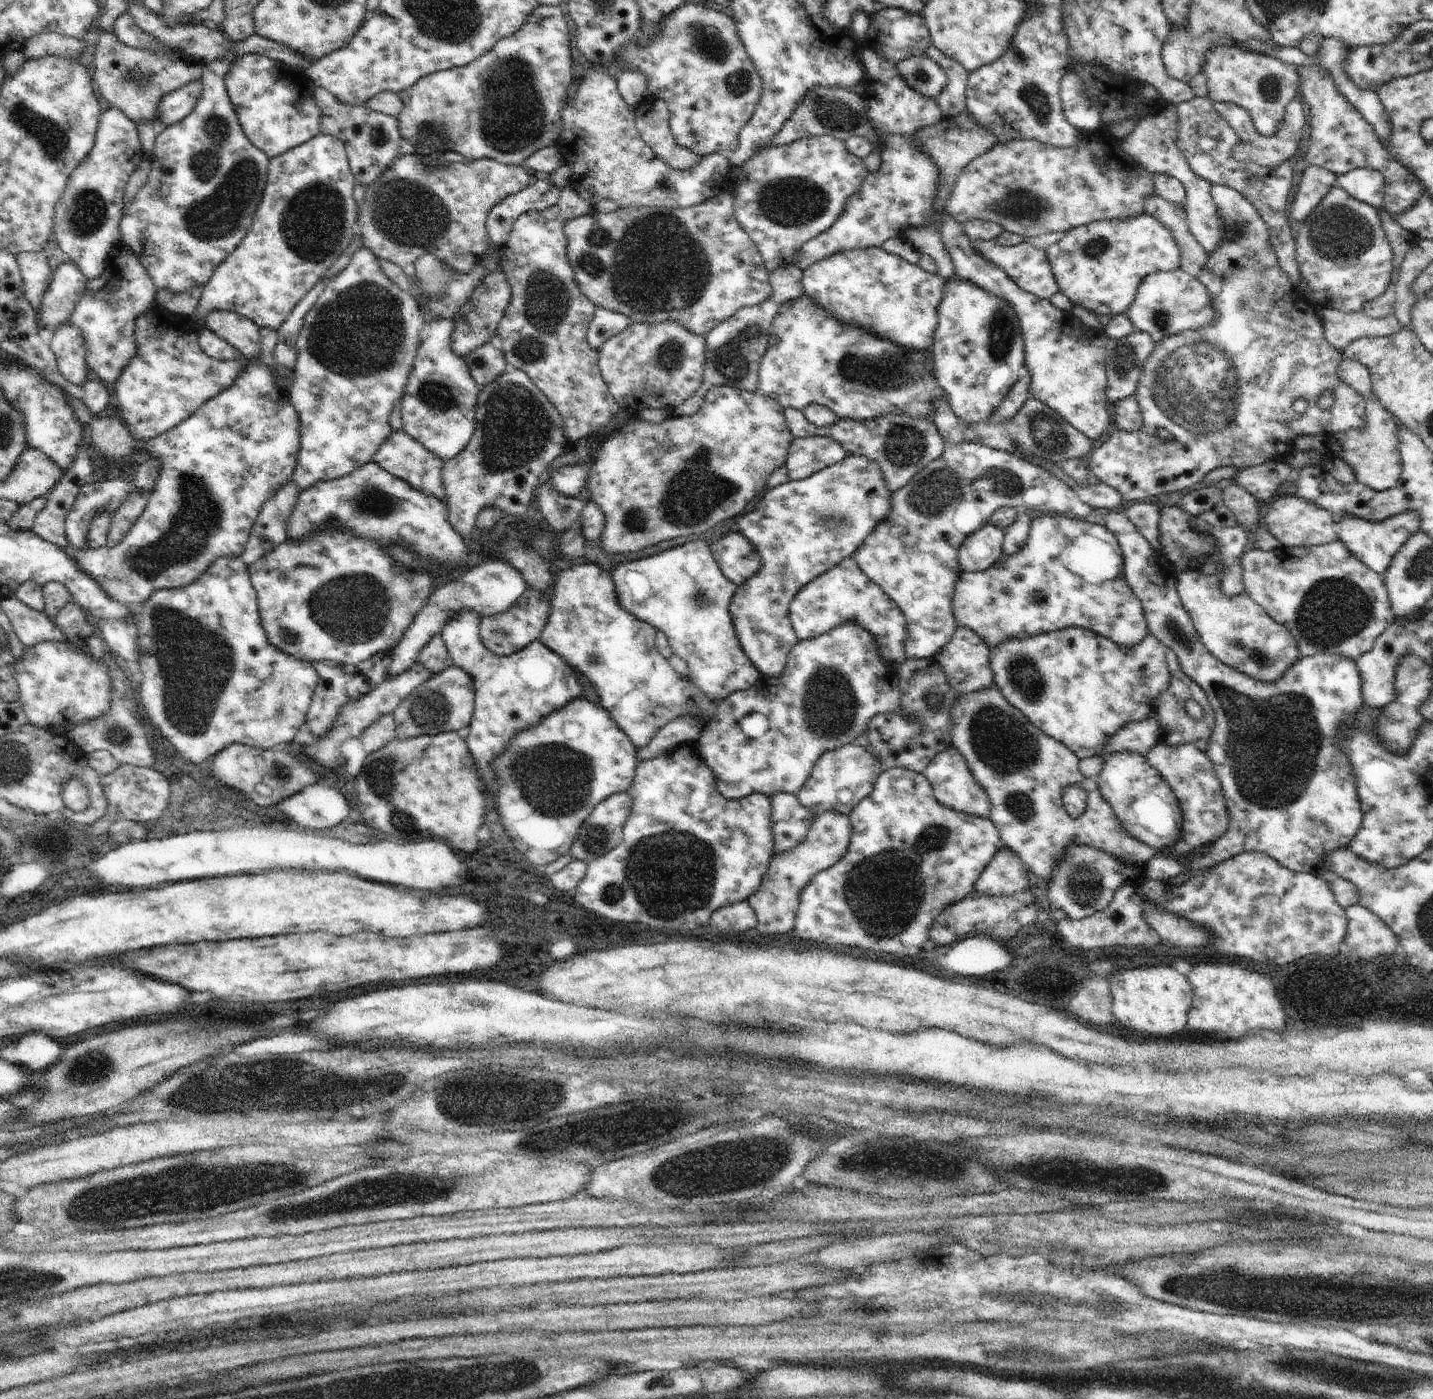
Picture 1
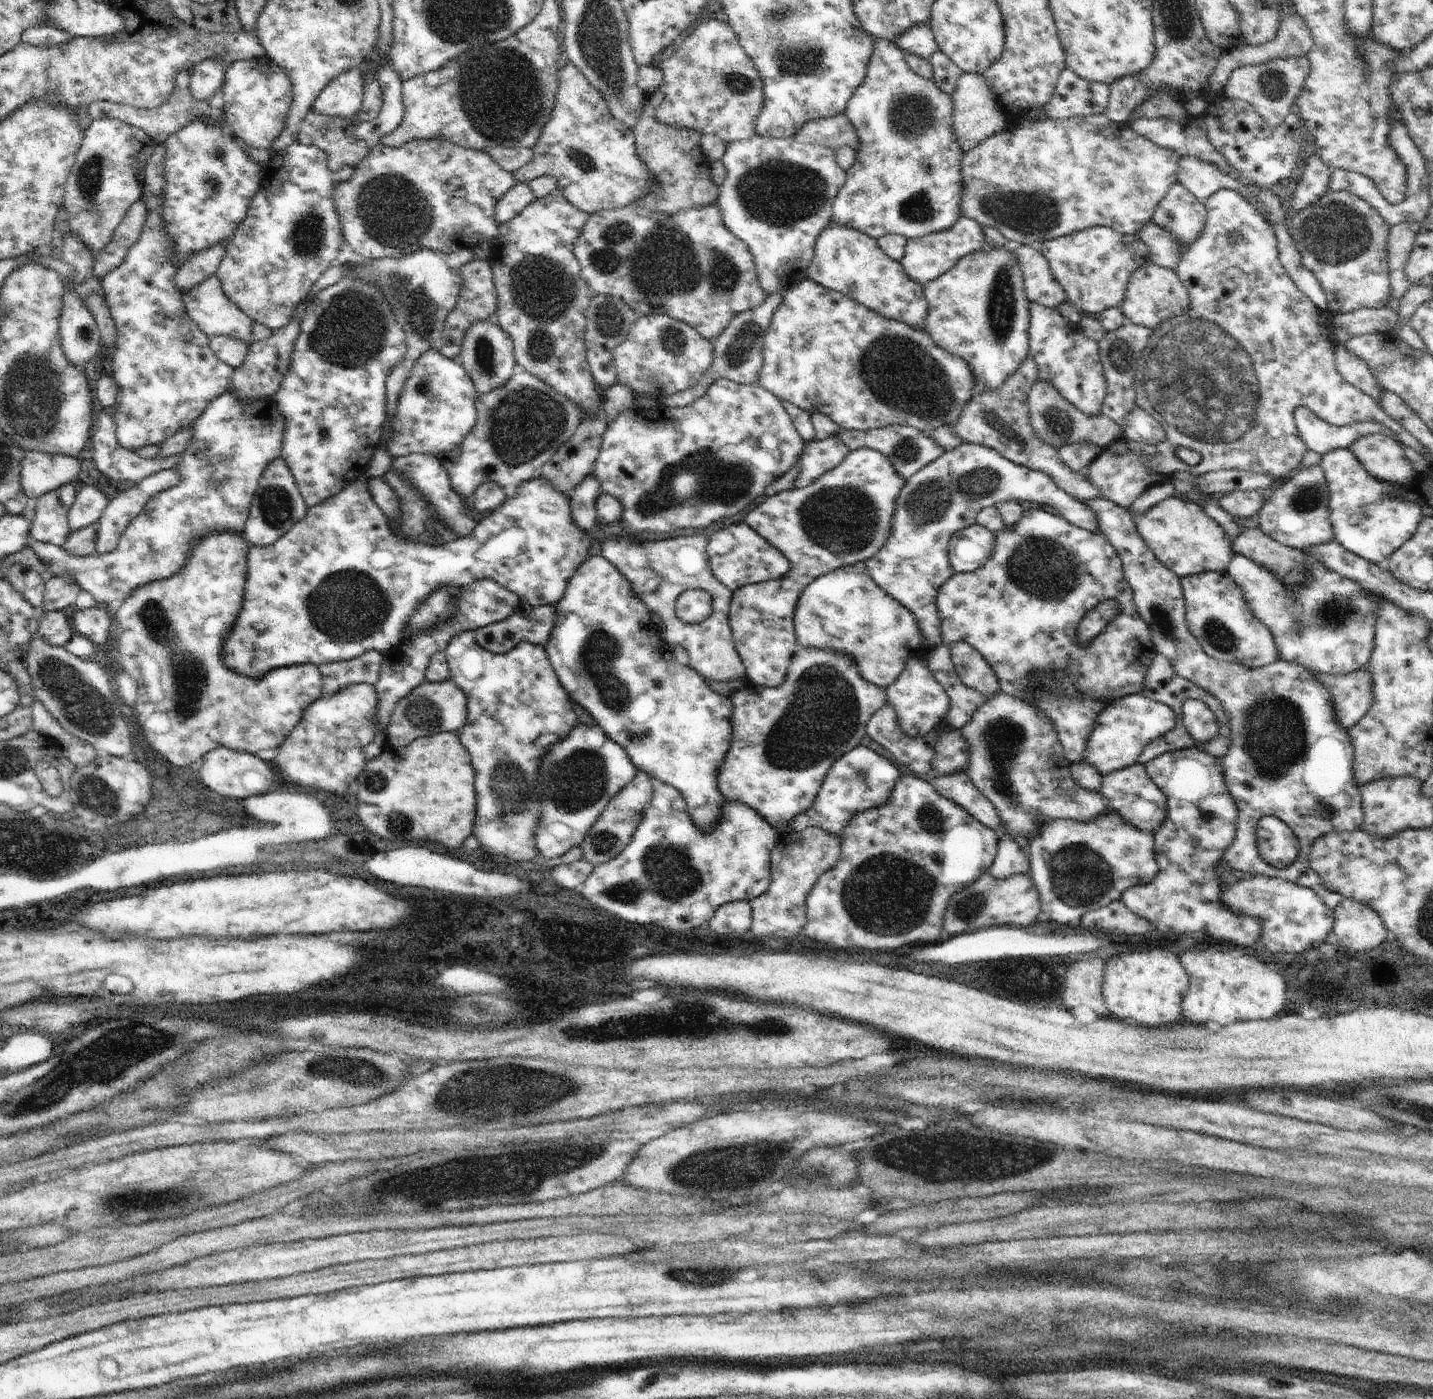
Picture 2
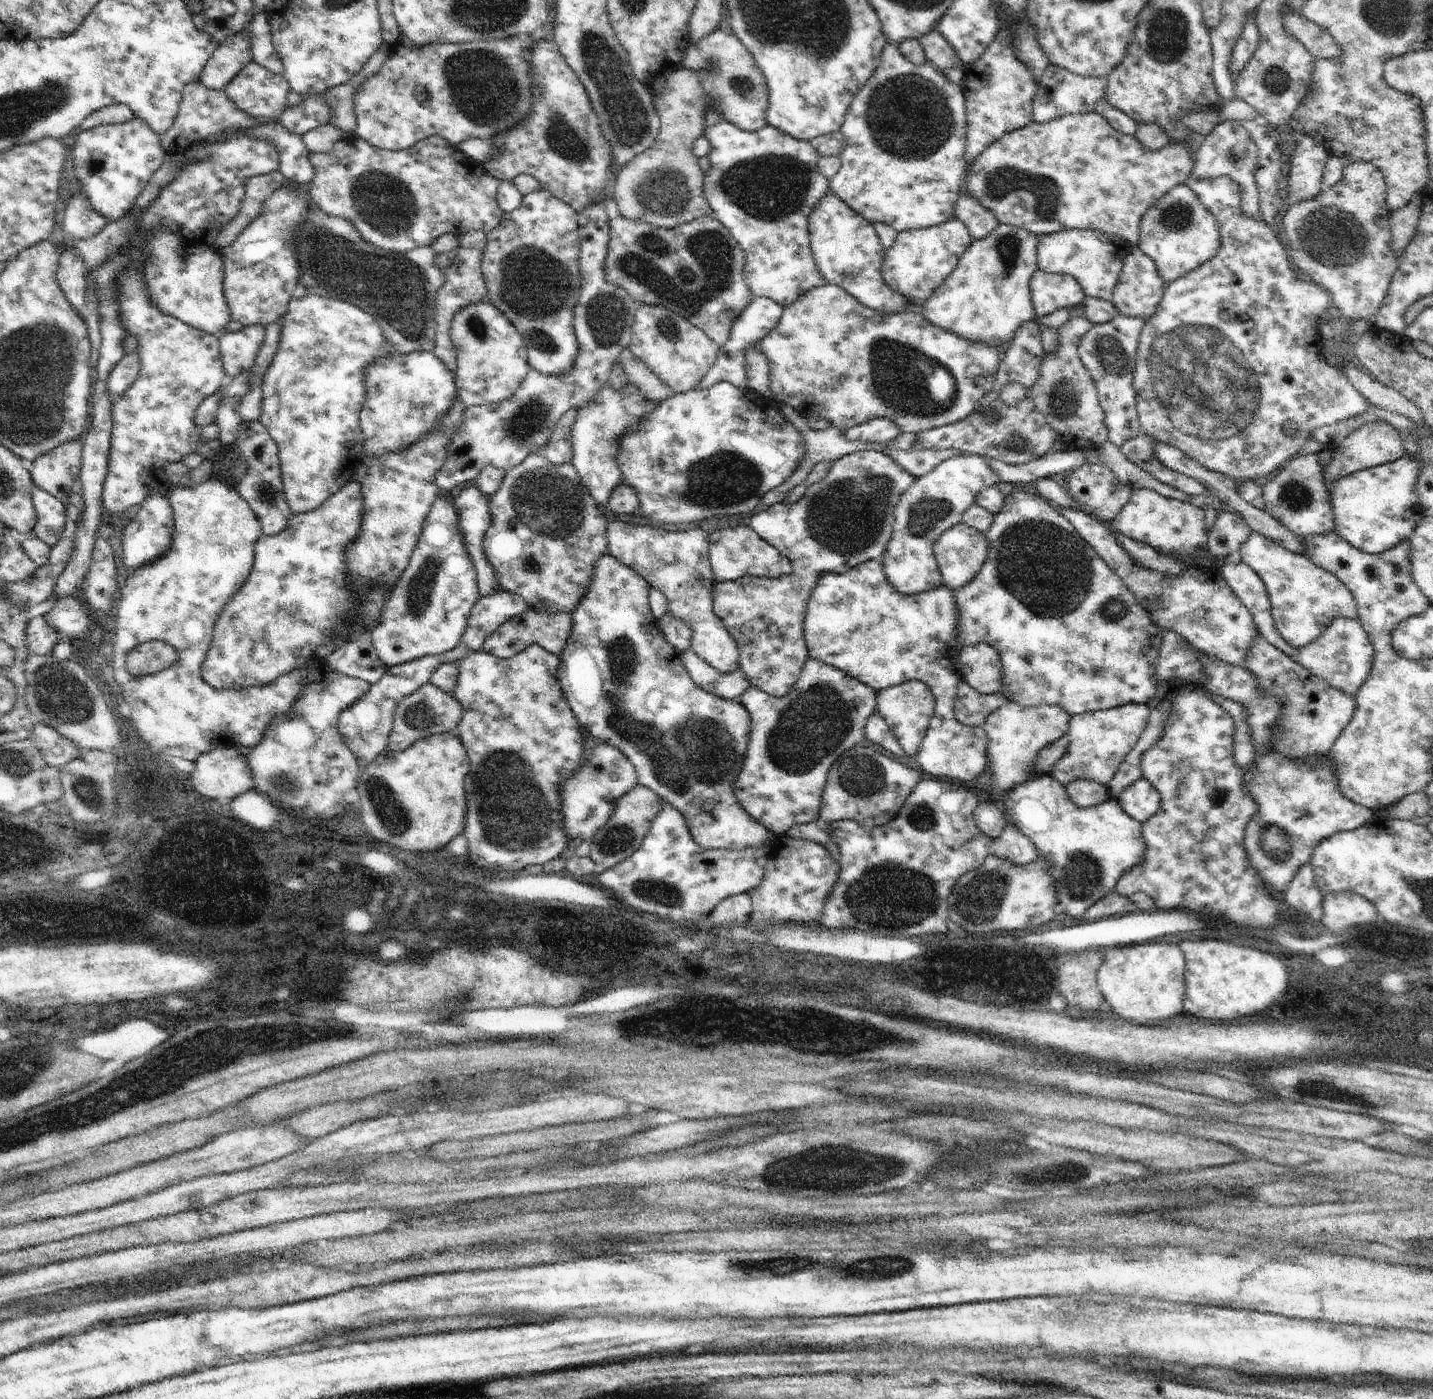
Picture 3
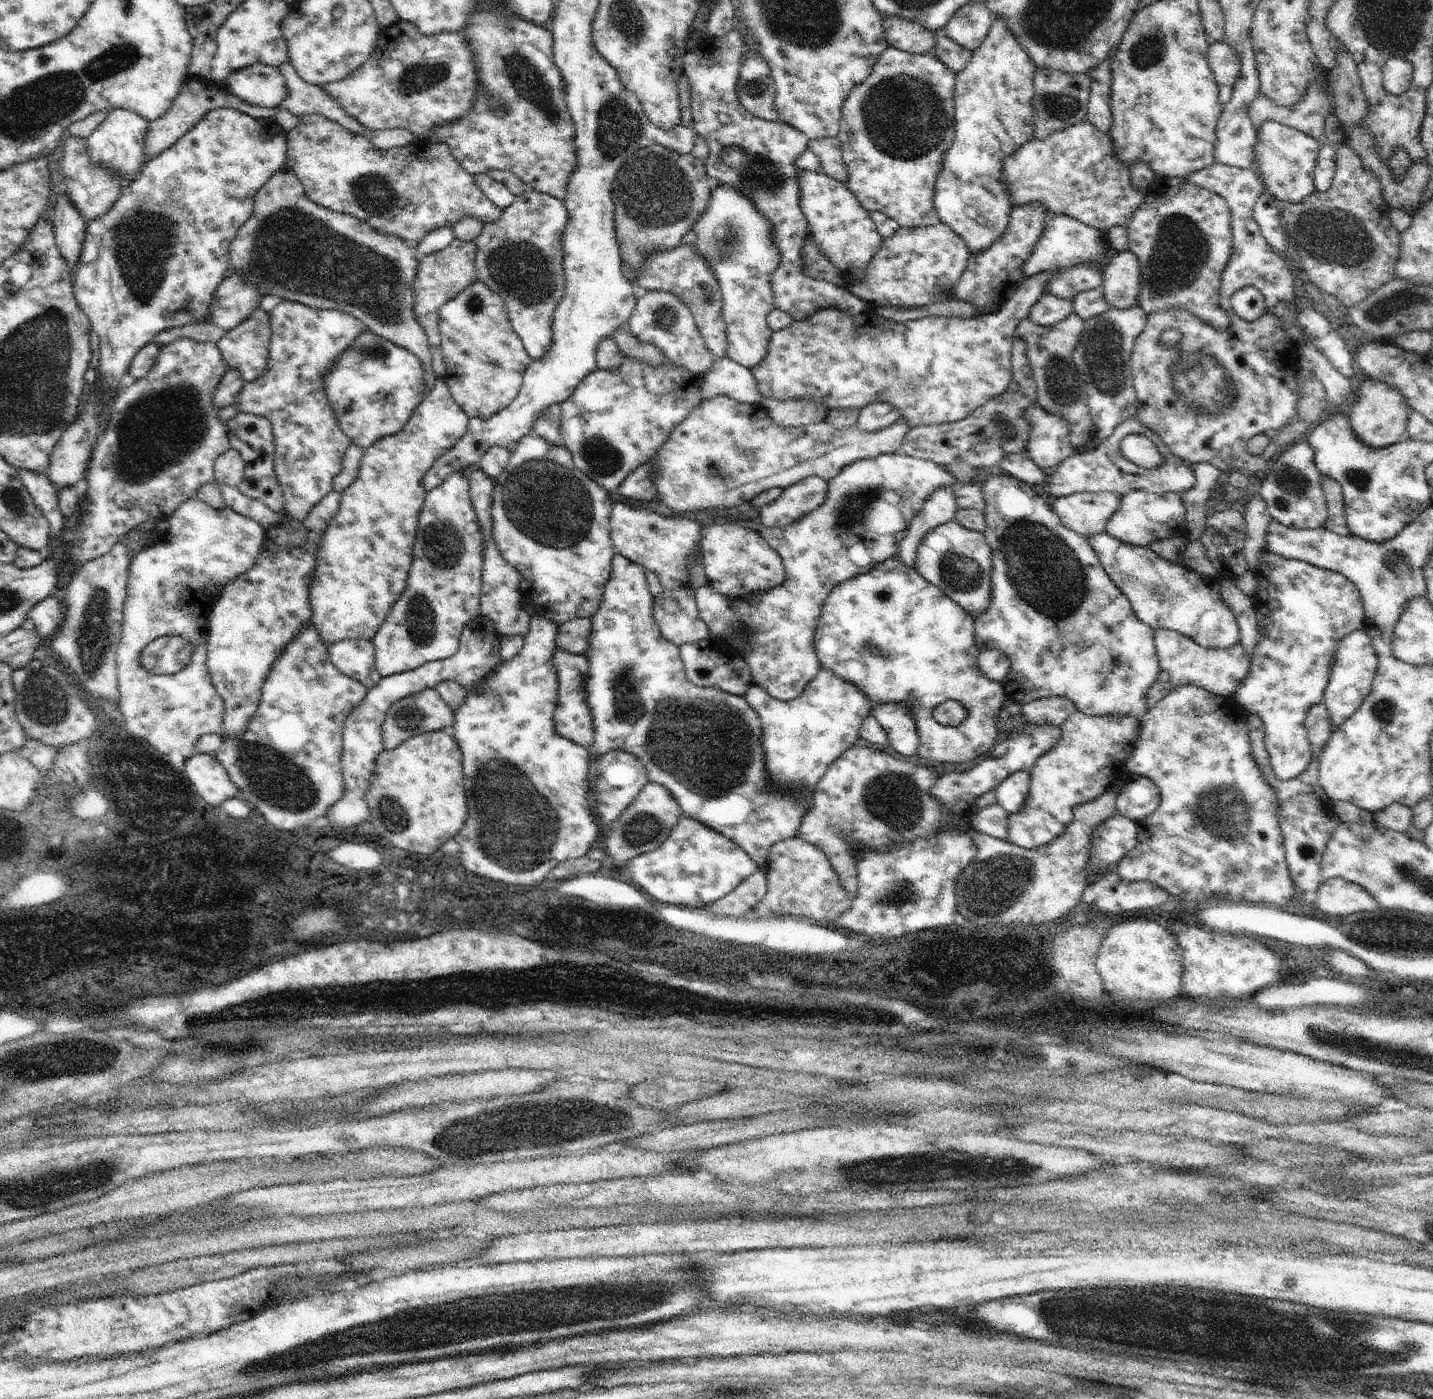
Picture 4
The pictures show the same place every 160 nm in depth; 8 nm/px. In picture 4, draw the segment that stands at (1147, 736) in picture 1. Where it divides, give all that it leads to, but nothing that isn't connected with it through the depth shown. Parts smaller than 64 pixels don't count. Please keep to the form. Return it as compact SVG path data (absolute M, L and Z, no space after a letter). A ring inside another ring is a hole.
M1076 711L1064 724L1061 724L1061 739L1044 754L1028 770L1030 773L1029 793L1025 807L1008 817L1008 834L1006 840L1026 850L1032 850L1054 842L1073 821L1075 806L1092 802L1114 786L1126 773L1125 764L1131 752L1135 749L1135 734L1140 732L1137 726L1140 720L1133 716L1094 715Z

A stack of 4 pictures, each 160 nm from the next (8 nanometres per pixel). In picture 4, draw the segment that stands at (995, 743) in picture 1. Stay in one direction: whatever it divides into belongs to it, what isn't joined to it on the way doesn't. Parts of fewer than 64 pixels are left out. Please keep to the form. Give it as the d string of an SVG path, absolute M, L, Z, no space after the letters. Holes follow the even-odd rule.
M1053 696L1022 705L1021 715L1027 725L1056 725L1060 727L1077 711L1076 705L1063 696Z

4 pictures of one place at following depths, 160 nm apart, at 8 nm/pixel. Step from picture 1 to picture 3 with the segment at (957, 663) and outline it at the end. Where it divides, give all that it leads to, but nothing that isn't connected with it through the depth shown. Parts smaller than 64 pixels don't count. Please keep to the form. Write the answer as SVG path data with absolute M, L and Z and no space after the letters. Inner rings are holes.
M974 643L962 649L959 658L960 674L972 688L983 695L1000 692L1003 664L999 652L986 643Z

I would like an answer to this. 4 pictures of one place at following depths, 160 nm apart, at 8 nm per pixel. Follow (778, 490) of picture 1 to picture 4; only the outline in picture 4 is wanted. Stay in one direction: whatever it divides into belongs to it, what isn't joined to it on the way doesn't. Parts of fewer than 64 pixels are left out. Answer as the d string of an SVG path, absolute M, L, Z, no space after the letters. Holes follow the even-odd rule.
M898 453L881 454L873 459L862 459L858 462L853 462L850 466L844 467L840 474L837 474L834 478L828 480L828 492L826 502L823 502L816 510L813 510L810 514L802 517L800 520L785 526L784 528L770 528L762 526L759 530L759 534L762 538L780 555L783 560L785 568L786 580L782 583L781 587L776 587L771 591L765 591L764 593L757 593L748 599L735 601L729 599L724 595L718 594L712 587L706 584L704 587L694 590L697 607L701 616L701 619L707 624L708 630L715 637L728 639L733 641L736 637L740 637L745 640L745 648L742 658L751 666L751 676L756 685L761 686L770 696L781 701L791 701L798 698L802 691L808 686L808 683L818 674L821 666L818 655L815 652L815 632L819 624L819 618L821 617L821 608L827 601L828 595L844 581L856 578L858 575L865 575L870 572L878 564L894 558L899 551L900 541L906 536L906 528L914 520L915 515L922 510L925 500L931 495L933 491L940 487L954 487L962 486L955 474L950 474L949 470L945 467L945 464L938 464L934 461L917 459L916 457L909 457L899 455Z

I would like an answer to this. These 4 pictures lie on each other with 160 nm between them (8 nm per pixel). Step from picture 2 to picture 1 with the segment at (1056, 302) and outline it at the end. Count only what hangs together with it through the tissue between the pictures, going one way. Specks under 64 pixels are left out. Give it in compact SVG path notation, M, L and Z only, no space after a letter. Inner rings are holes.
M974 240L974 242L970 242L970 246L982 258L986 258L994 266L1002 268L1002 271L1006 272L1008 277L1016 282L1018 288L1022 288L1025 292L1034 294L1035 297L1045 299L1046 301L1050 301L1050 298L1056 292L1059 292L1059 287L1055 275L1052 273L1050 262L1046 258L1045 250L1042 250L1042 248L1035 248L1032 244L1028 244L1028 242L1022 242L1021 244L1010 247L1002 246L996 240Z

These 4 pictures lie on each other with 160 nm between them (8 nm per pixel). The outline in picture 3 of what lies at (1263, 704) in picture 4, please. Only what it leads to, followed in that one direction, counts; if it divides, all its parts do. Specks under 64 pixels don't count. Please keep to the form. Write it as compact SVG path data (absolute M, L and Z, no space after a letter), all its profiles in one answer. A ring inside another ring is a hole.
M1252 531L1239 550L1241 559L1264 581L1277 631L1297 649L1314 642L1334 619L1358 619L1357 604L1348 587L1335 575L1316 566L1306 555L1288 550Z

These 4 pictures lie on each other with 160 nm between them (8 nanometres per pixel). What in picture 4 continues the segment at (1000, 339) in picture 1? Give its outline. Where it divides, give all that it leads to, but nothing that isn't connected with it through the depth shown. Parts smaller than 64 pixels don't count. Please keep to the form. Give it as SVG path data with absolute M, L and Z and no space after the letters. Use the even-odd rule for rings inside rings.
M1040 201L1014 207L1003 236L982 253L969 258L966 270L952 291L952 298L971 302L972 306L981 310L979 315L1002 309L1013 292L1028 278L1023 272L1023 262L1029 259L1036 241L1052 217Z

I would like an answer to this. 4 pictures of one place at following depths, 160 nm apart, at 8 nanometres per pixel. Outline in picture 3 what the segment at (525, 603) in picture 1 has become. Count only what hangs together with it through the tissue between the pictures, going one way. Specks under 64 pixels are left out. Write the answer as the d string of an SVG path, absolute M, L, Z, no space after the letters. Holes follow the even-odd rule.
M529 608L525 613L516 615L514 618L510 618L509 621L502 623L502 626L486 639L483 650L486 653L493 654L495 657L508 660L522 652L527 646L536 643L542 646L543 649L560 655L571 633L572 621L570 613L556 613L548 616Z

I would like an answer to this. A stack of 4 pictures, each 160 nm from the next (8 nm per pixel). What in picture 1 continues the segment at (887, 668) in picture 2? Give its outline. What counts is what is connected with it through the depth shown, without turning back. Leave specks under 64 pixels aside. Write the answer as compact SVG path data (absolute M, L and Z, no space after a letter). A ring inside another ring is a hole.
M844 558L834 568L798 590L798 594L790 602L788 616L799 641L817 638L834 626L840 626L842 622L858 622L858 626L862 626L876 638L878 652L882 654L884 662L888 662L886 666L890 670L894 668L894 672L898 674L906 659L906 622L902 613L882 589L862 573L852 558Z

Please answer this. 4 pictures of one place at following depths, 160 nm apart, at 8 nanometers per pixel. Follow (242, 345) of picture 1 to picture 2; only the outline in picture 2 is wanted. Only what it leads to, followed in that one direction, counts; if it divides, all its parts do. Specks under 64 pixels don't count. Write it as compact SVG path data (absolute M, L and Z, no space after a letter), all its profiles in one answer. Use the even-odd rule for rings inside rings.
M212 274L210 278L206 278L206 280L202 280L202 282L200 282L198 286L194 286L192 290L181 294L181 298L184 302L186 313L206 336L214 337L225 335L229 338L244 340L244 342L248 342L249 345L253 343L252 326L254 320L251 320L242 310L238 309L238 306L234 305L234 302L230 302L230 300L226 298L226 294L222 292L220 282L218 282L218 278L216 278L215 274Z

